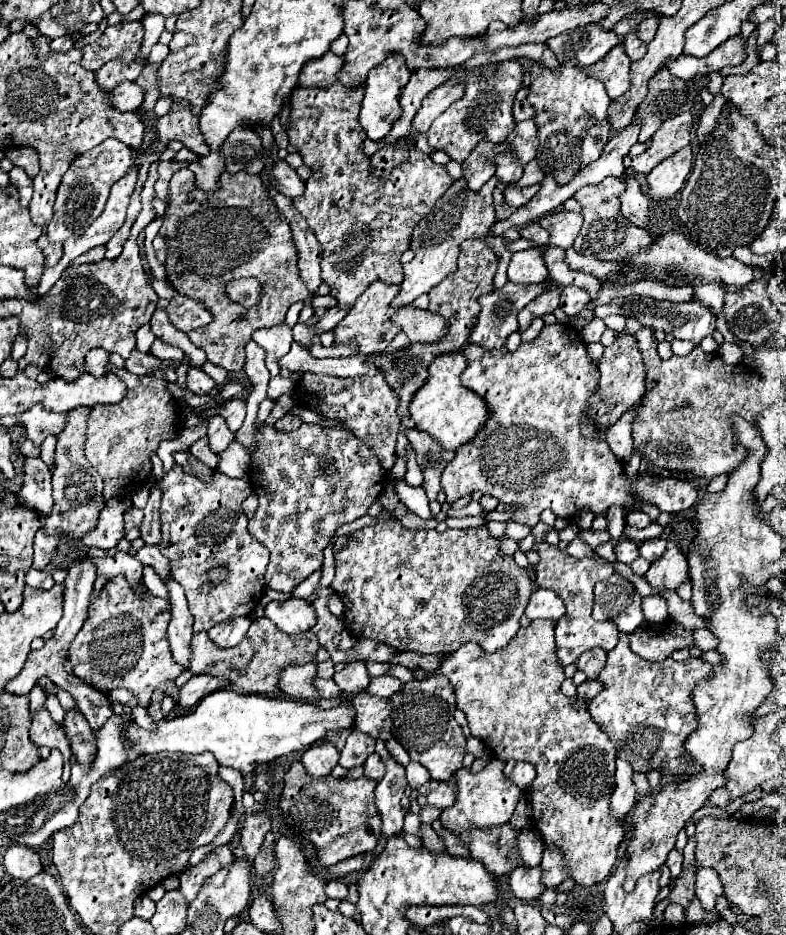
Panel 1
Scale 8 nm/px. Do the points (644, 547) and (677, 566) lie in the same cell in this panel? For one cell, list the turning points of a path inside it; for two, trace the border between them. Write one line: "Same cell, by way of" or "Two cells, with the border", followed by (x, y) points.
Two cells, with the border (652, 561), (654, 561), (655, 558), (661, 557), (663, 555), (663, 552), (665, 552), (666, 550), (668, 540)

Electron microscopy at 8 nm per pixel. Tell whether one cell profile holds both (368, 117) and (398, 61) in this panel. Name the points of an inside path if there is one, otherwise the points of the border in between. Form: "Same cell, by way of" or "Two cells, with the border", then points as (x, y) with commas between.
Same cell, by way of (387, 93)

